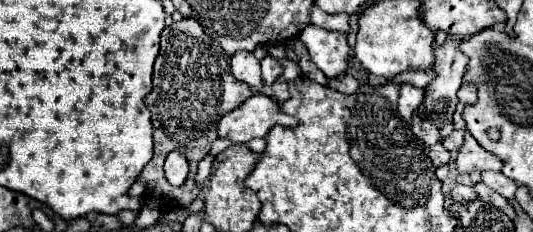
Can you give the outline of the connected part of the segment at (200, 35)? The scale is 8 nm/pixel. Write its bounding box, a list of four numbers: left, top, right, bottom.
[138,18,252,208]

